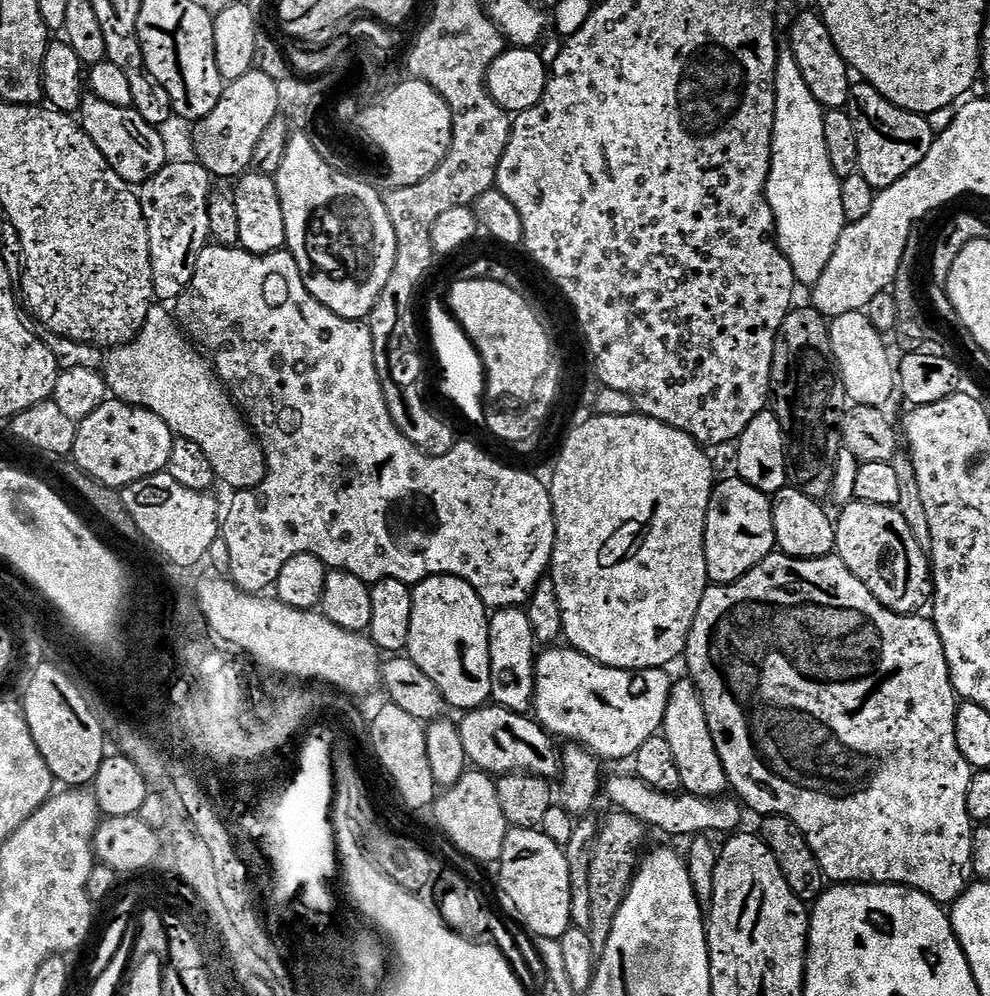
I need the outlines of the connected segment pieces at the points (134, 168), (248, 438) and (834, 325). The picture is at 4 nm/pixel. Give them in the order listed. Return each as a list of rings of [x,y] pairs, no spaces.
[[[88,94],[81,99],[79,115],[83,131],[101,150],[108,165],[128,184],[140,186],[168,162],[162,133],[155,125],[147,124],[135,107],[116,107]]]
[[[149,307],[144,323],[140,325],[136,335],[127,344],[113,347],[107,353],[102,364],[102,377],[107,384],[107,391],[115,399],[158,414],[158,418],[162,418],[162,422],[166,422],[168,429],[179,439],[196,443],[202,449],[202,454],[206,454],[206,462],[210,462],[221,485],[229,484],[232,490],[243,490],[256,488],[264,481],[264,451],[260,441],[256,439],[256,433],[249,428],[244,413],[236,407],[227,388],[220,383],[220,377],[216,375],[211,363],[188,339],[175,315],[167,307]]]
[[[863,311],[835,317],[828,329],[832,343],[832,359],[844,384],[847,399],[853,405],[865,404],[871,408],[884,408],[894,392],[894,360],[888,357],[885,337],[870,322]]]

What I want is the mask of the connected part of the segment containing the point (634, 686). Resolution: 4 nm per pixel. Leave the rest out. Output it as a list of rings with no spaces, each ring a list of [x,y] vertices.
[[[571,654],[572,656],[543,656],[537,655],[534,660],[536,668],[536,681],[534,691],[534,715],[535,723],[539,724],[549,736],[559,738],[561,736],[564,742],[583,745],[587,748],[593,757],[599,758],[601,761],[607,760],[624,760],[635,757],[636,752],[642,746],[642,742],[646,742],[646,738],[657,735],[663,729],[664,715],[666,714],[666,706],[668,699],[672,693],[674,683],[673,677],[667,676],[664,668],[641,668],[639,670],[629,670],[627,668],[611,668],[605,664],[598,663],[597,660],[591,660],[589,656],[579,654]]]

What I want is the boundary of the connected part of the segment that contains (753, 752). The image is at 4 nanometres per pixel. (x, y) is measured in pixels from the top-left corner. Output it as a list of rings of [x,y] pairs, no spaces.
[[[773,554],[768,556],[761,564],[754,566],[740,580],[735,580],[733,584],[718,584],[710,586],[704,591],[702,602],[698,606],[698,614],[692,619],[692,629],[688,631],[688,646],[686,649],[686,661],[688,660],[688,672],[697,692],[700,693],[700,700],[704,703],[704,713],[710,726],[710,734],[714,738],[714,746],[718,750],[718,758],[726,770],[726,778],[731,791],[745,805],[748,804],[754,811],[760,812],[761,817],[766,816],[785,816],[791,824],[796,827],[806,838],[814,858],[818,862],[820,871],[824,873],[829,881],[836,884],[905,884],[907,888],[913,888],[919,892],[925,892],[929,898],[941,906],[951,906],[956,899],[964,892],[966,881],[970,876],[972,867],[972,834],[974,831],[974,821],[968,817],[966,810],[966,794],[974,775],[972,765],[962,758],[962,750],[958,750],[956,741],[956,709],[958,707],[958,697],[952,685],[952,675],[948,669],[948,654],[944,651],[944,643],[940,637],[940,629],[936,627],[931,619],[923,620],[920,614],[905,614],[902,612],[892,612],[868,589],[861,580],[852,573],[840,561],[839,556],[815,556],[812,560],[799,560],[796,556],[786,556],[783,554]]]

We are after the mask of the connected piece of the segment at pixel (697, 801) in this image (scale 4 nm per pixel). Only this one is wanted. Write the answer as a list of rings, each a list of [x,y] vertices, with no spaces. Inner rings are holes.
[[[634,774],[612,776],[609,780],[607,777],[602,792],[605,797],[608,795],[613,809],[630,814],[649,829],[657,828],[658,831],[665,832],[668,836],[693,838],[701,834],[713,834],[712,832],[732,834],[741,827],[740,808],[742,809],[742,804],[736,798],[728,800],[729,798],[695,796],[683,790],[679,792],[654,790],[652,786],[646,786],[646,782],[642,782]]]

